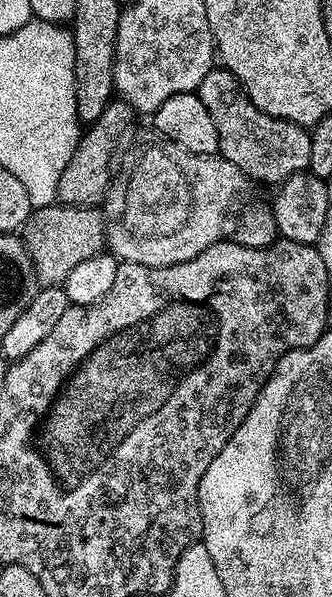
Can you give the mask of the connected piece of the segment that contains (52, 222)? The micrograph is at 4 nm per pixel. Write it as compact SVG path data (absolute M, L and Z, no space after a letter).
M38 206L21 226L19 237L31 256L33 271L42 287L61 286L78 264L106 249L105 220L102 211L92 206Z

